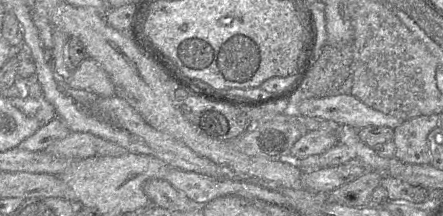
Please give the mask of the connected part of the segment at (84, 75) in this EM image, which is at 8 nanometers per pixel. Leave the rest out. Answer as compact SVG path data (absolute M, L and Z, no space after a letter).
M91 58L84 59L67 80L70 87L96 93L101 96L115 95L114 85L103 67Z

